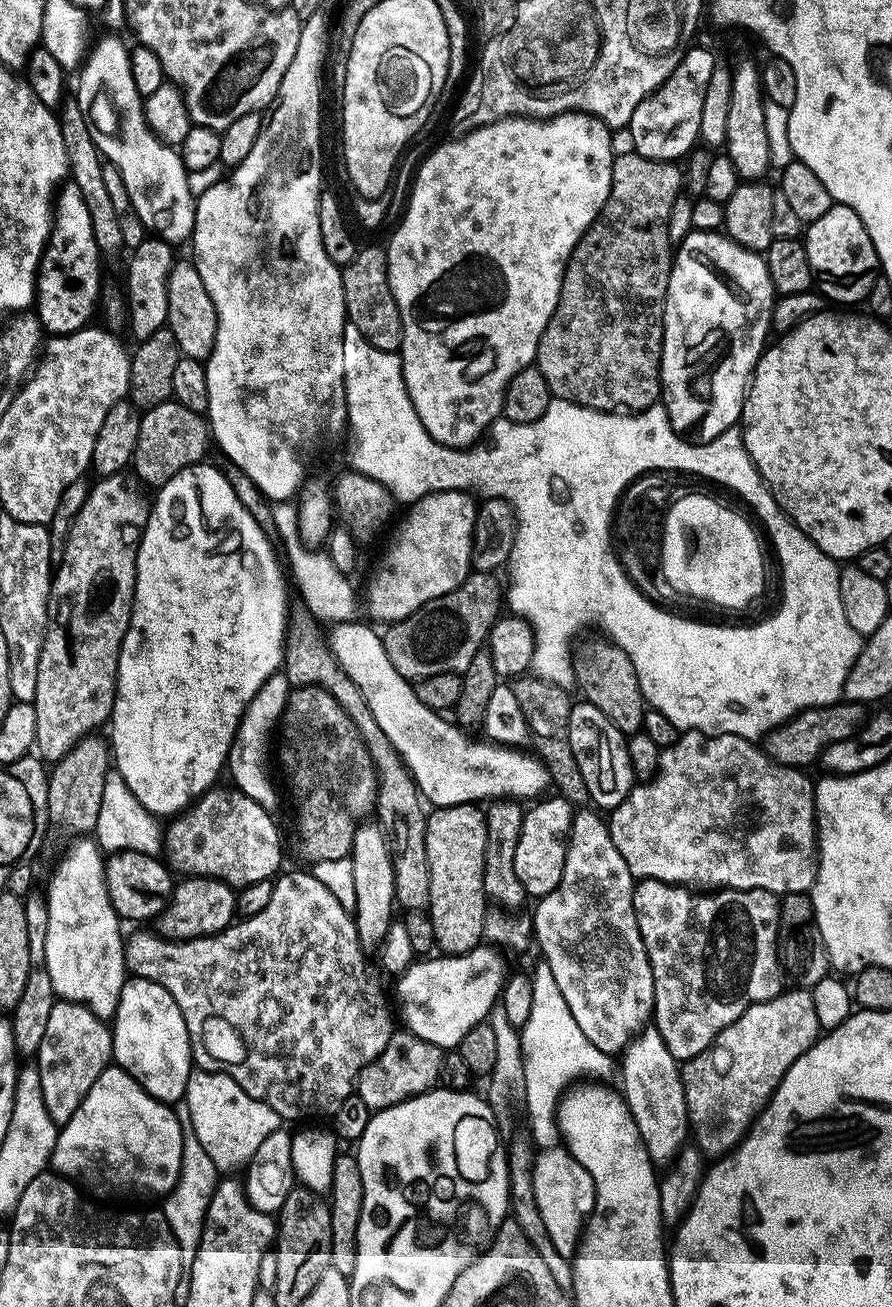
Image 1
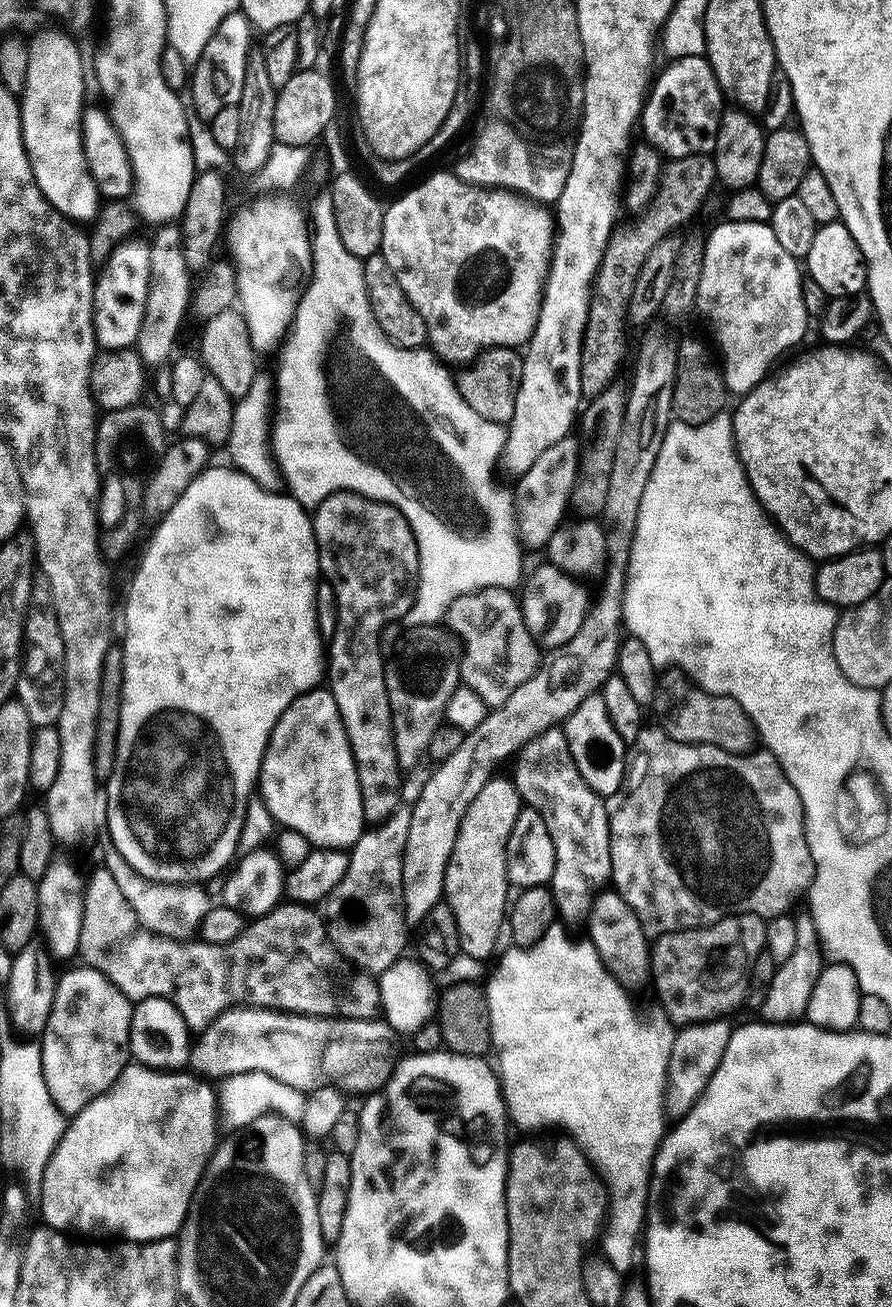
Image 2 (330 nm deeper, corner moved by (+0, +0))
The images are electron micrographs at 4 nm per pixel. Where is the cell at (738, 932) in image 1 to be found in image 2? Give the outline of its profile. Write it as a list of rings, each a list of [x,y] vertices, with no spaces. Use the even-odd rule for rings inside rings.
[[[749,912],[727,916],[705,928],[687,928],[655,937],[650,944],[650,981],[656,987],[656,996],[661,1004],[659,1007],[664,1015],[673,1025],[683,1026],[732,1014],[728,1012],[745,1003],[752,963],[760,952],[765,951],[765,938],[765,917]]]

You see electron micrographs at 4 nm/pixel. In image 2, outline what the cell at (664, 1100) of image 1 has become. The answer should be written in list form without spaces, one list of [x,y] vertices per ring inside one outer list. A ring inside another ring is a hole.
[[[597,891],[591,898],[586,925],[588,924],[587,939],[598,950],[602,962],[609,972],[625,986],[633,986],[640,979],[647,977],[650,972],[650,940],[644,935],[642,926],[636,917],[636,911],[627,904],[619,892]]]

